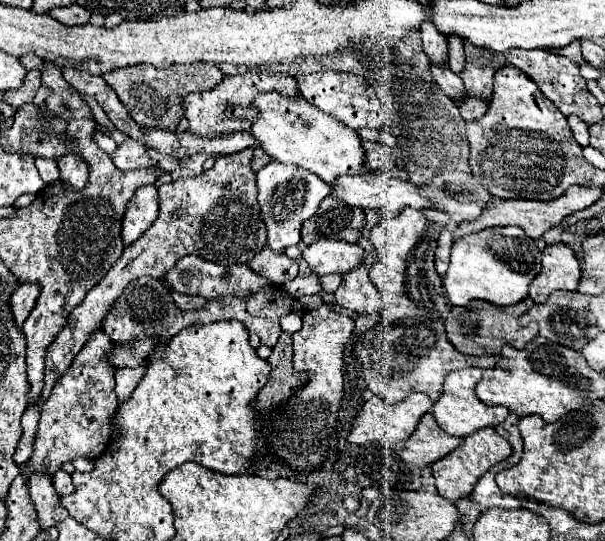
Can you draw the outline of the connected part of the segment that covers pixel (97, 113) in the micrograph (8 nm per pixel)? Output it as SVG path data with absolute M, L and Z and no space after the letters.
M62 69L62 75L64 75L64 79L80 93L80 97L88 103L88 107L92 109L92 115L96 117L98 125L110 125L110 129L114 129L112 139L120 145L120 143L126 139L126 135L122 135L122 133L108 121L104 109L102 109L102 107L96 103L96 99L94 99L96 93L100 93L100 91L106 89L106 81L104 81L102 77L94 77L94 75L90 75L90 73L80 73L80 71L76 71L76 69Z

